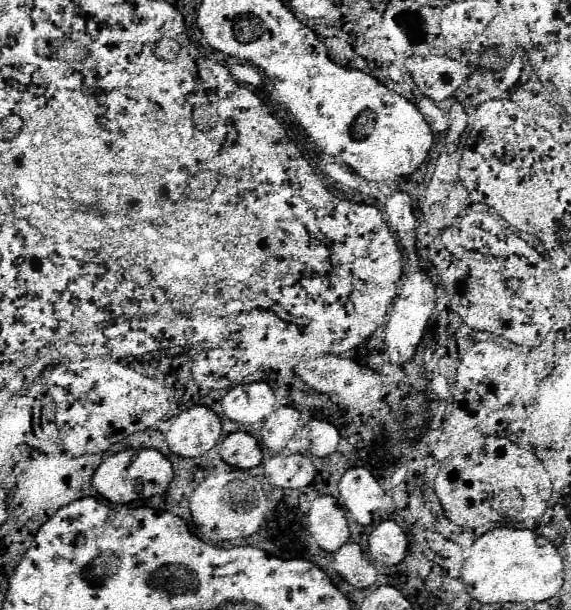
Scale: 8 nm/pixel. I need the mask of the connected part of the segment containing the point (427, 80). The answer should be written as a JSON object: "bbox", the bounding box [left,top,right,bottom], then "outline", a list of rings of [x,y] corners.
{"bbox":[406,55,464,101],"outline":[[[414,55],[406,61],[406,69],[412,73],[418,89],[434,101],[446,99],[464,83],[462,67],[444,55]]]}

